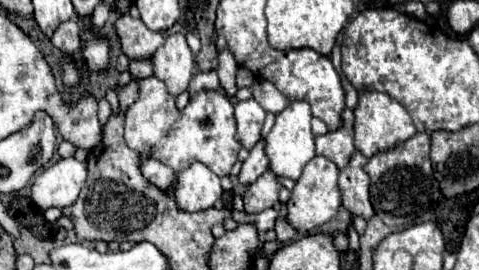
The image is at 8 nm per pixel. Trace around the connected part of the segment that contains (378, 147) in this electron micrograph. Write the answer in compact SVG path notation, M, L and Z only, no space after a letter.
M360 92L358 94L358 108L354 110L356 122L354 122L354 146L358 152L362 152L366 158L372 158L376 152L392 150L398 144L406 142L416 134L416 128L412 124L410 114L406 108L382 92Z

